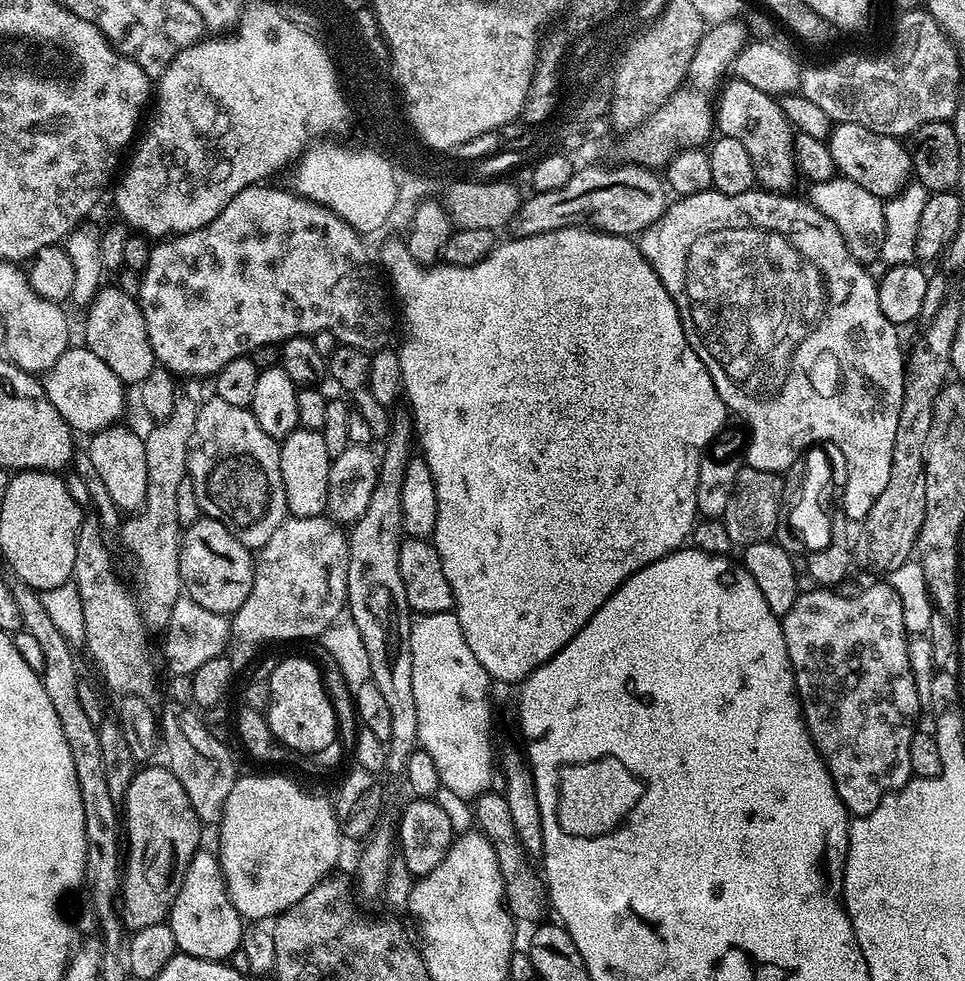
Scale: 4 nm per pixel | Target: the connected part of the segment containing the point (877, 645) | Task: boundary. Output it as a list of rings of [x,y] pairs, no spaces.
[[[888,582],[872,584],[853,596],[843,596],[840,590],[833,590],[828,586],[812,586],[812,589],[801,591],[796,597],[794,606],[782,618],[784,625],[784,637],[786,638],[786,650],[790,654],[792,673],[796,676],[796,695],[800,697],[800,708],[804,711],[804,725],[812,735],[816,748],[824,757],[824,765],[832,776],[834,786],[838,790],[838,798],[847,806],[853,817],[869,816],[870,813],[892,792],[904,787],[913,779],[914,773],[910,762],[910,742],[913,734],[918,730],[916,715],[920,712],[922,701],[919,698],[918,686],[915,684],[915,675],[911,668],[911,654],[909,652],[910,637],[908,628],[904,625],[906,613],[899,593]]]

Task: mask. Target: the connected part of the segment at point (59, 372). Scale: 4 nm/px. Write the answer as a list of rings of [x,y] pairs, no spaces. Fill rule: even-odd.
[[[69,346],[54,362],[54,366],[43,373],[42,383],[46,398],[54,406],[73,433],[95,434],[103,428],[113,427],[124,412],[126,385],[88,347]]]

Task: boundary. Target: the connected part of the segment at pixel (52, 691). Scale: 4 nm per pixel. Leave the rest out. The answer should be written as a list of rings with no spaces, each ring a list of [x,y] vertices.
[[[11,574],[5,575],[3,579],[6,586],[10,586],[10,594],[14,594],[14,602],[18,602],[18,614],[22,614],[24,623],[23,631],[34,634],[38,647],[42,649],[44,670],[40,673],[40,680],[58,714],[58,722],[62,722],[66,746],[70,746],[70,754],[74,757],[74,774],[78,774],[78,790],[82,790],[82,810],[86,814],[86,860],[92,860],[92,864],[122,864],[122,844],[121,841],[120,844],[116,841],[118,808],[110,800],[106,786],[97,725],[90,722],[90,717],[82,710],[82,702],[78,702],[78,686],[82,673],[76,665],[76,656],[72,653],[73,645],[60,633],[58,626],[50,622],[50,614],[46,614],[46,606],[42,606],[37,589],[28,587]]]

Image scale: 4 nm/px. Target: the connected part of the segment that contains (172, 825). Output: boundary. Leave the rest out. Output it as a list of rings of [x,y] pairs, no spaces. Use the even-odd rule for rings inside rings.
[[[152,766],[141,767],[135,773],[122,803],[122,824],[128,827],[122,900],[128,904],[135,902],[136,892],[144,900],[170,902],[182,890],[182,878],[190,866],[190,858],[202,848],[202,821],[196,816],[182,784],[167,766],[148,767]]]

